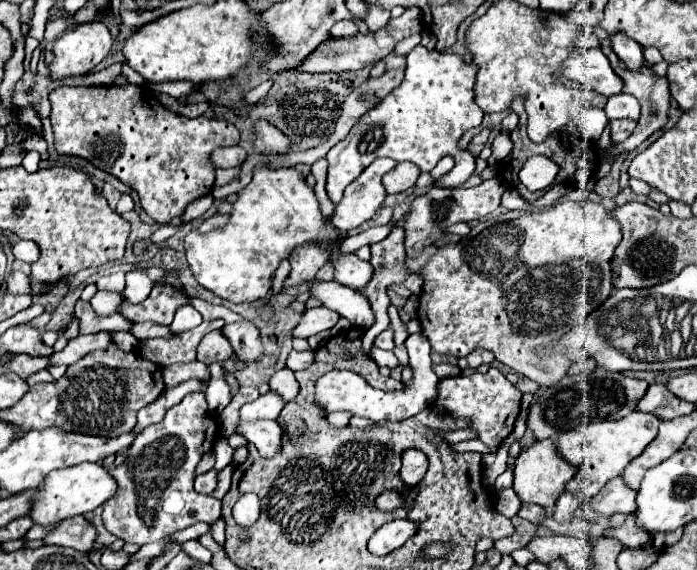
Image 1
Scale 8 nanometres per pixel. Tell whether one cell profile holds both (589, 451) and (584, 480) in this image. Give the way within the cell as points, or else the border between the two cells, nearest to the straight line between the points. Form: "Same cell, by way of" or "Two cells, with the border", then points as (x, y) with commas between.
Same cell, by way of (585, 466)

